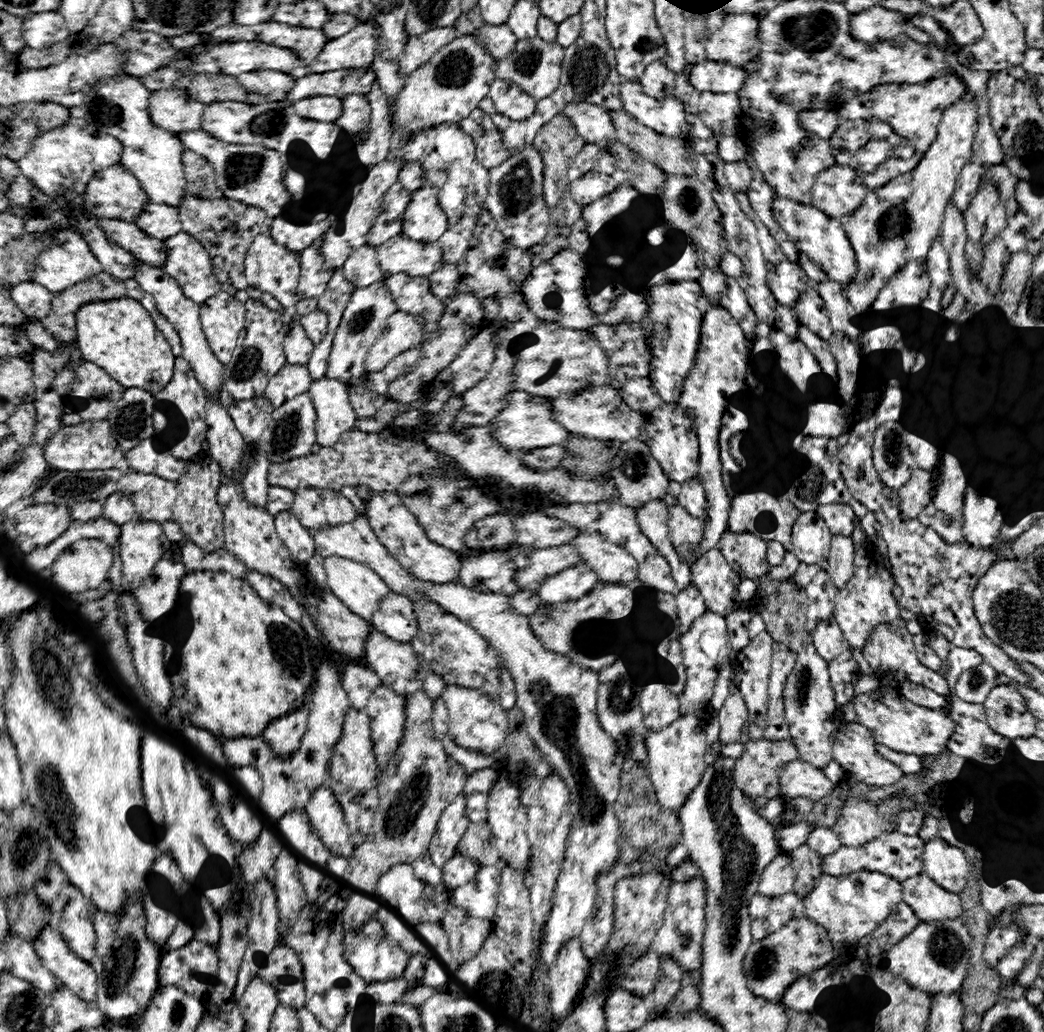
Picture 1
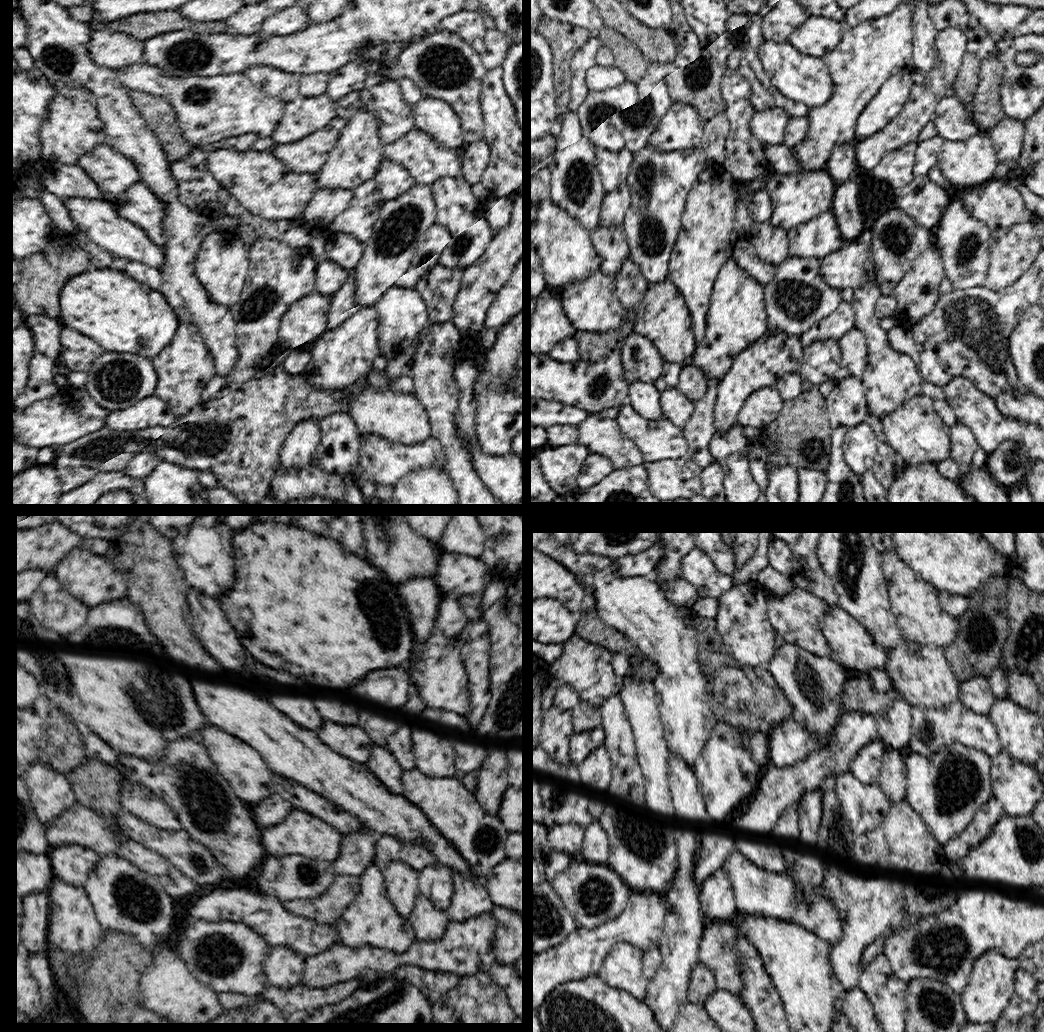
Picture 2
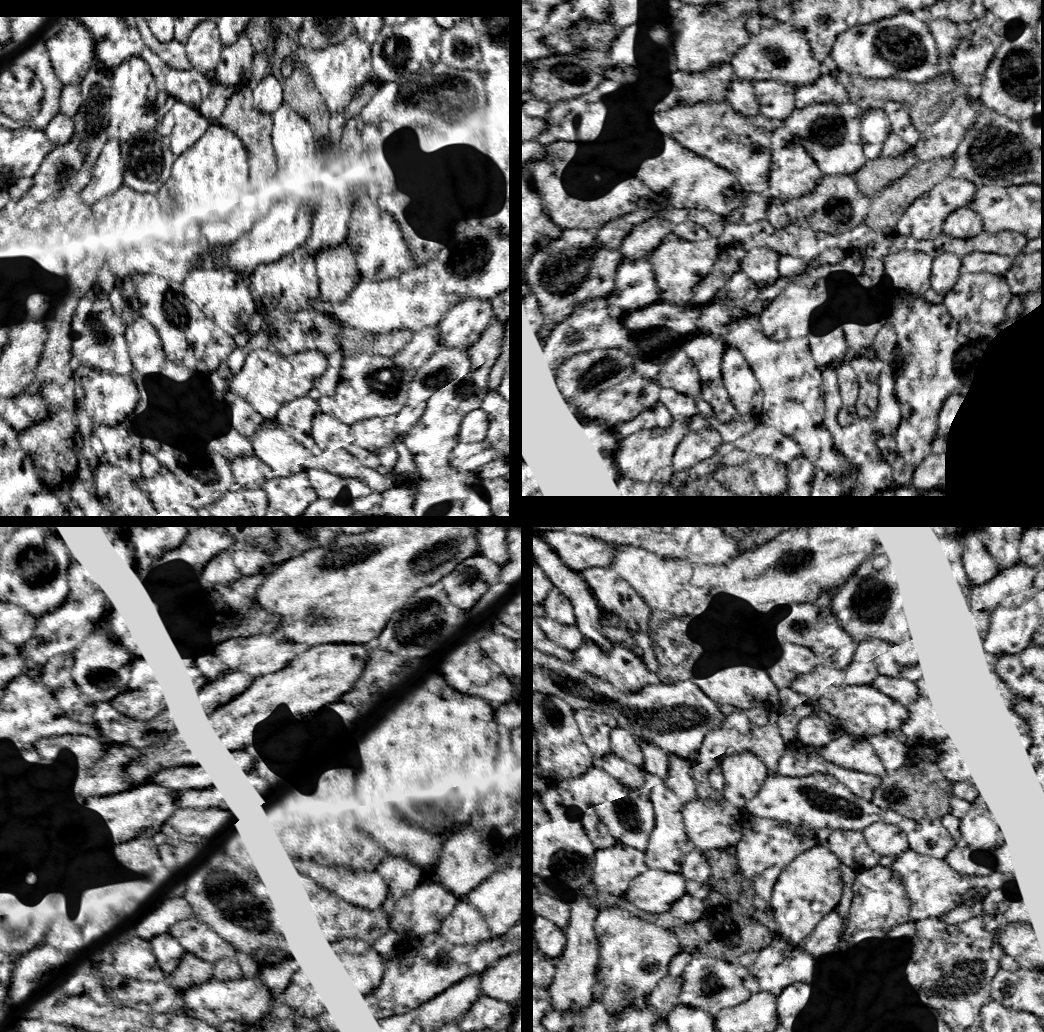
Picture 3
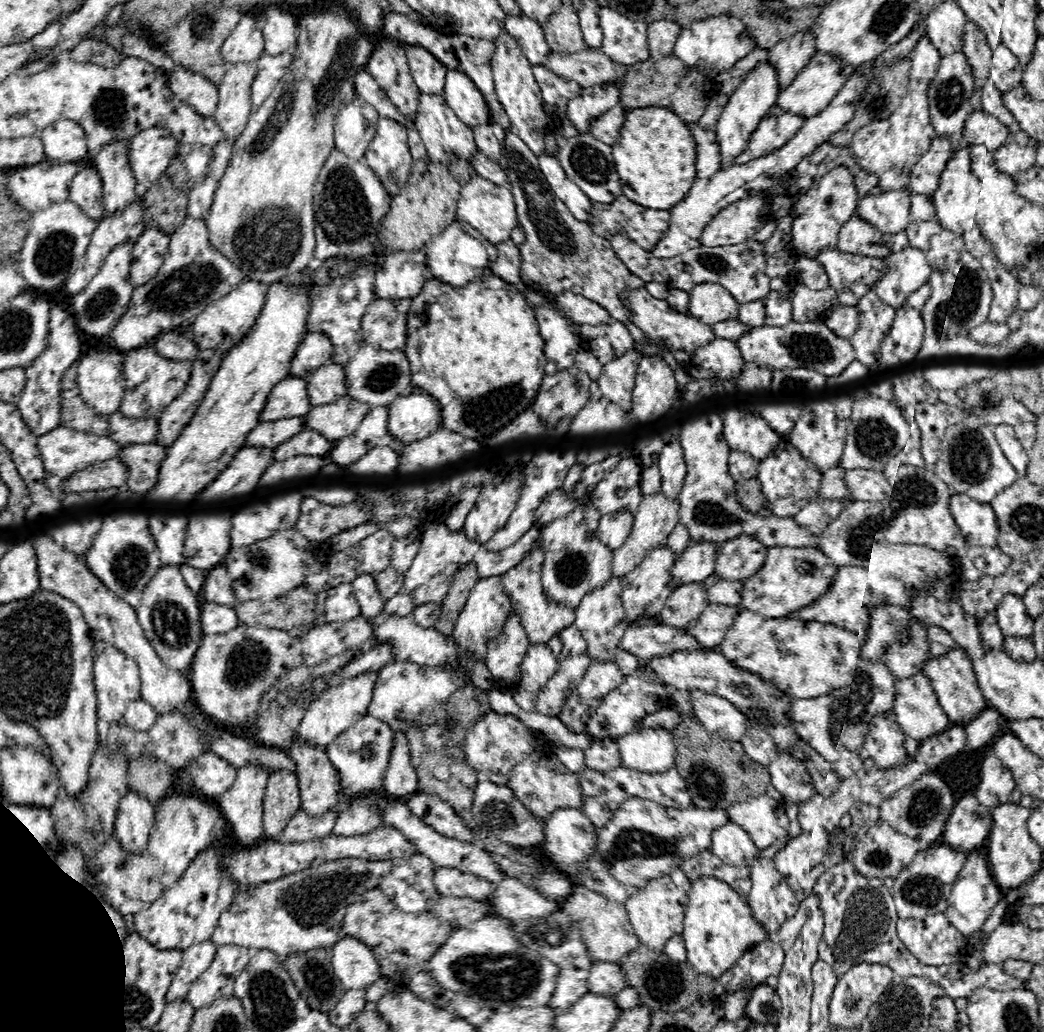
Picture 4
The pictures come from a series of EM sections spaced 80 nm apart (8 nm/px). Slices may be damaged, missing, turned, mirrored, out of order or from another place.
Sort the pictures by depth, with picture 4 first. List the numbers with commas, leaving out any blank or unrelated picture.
4, 2, 3, 1

